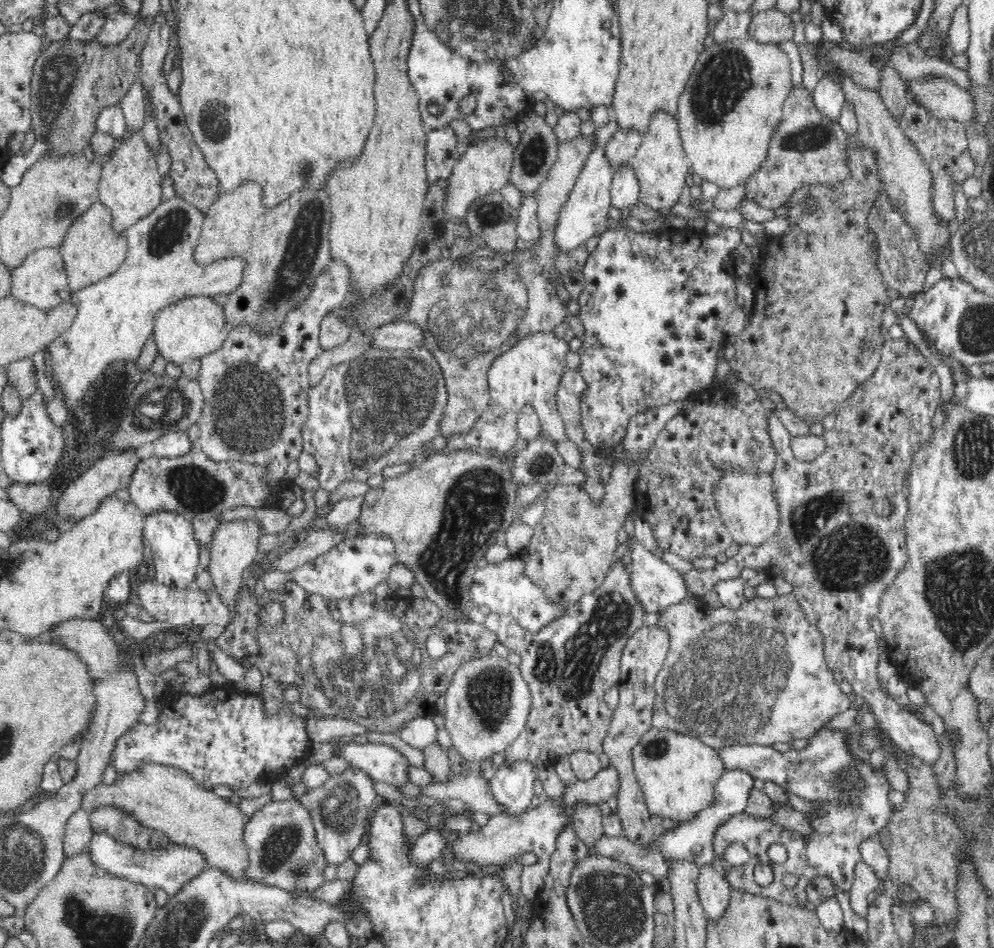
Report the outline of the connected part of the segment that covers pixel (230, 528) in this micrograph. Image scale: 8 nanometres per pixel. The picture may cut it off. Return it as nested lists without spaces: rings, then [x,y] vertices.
[[[258,518],[230,519],[230,521],[220,520],[220,526],[212,532],[212,540],[208,548],[210,553],[210,564],[207,570],[213,580],[215,592],[222,596],[222,601],[232,605],[235,601],[234,595],[240,591],[243,584],[241,572],[245,566],[252,563],[252,560],[259,558],[258,542],[266,535],[262,524]]]

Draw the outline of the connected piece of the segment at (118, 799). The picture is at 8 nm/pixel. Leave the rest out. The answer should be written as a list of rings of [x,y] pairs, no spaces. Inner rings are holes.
[[[142,761],[132,770],[117,772],[114,782],[98,783],[82,796],[81,807],[88,814],[100,806],[111,806],[133,816],[138,824],[160,831],[170,838],[172,843],[198,847],[208,859],[207,866],[216,867],[234,880],[244,880],[244,867],[247,865],[248,857],[243,845],[243,826],[247,816],[230,803],[229,799],[220,797],[211,789],[198,784],[185,770]]]

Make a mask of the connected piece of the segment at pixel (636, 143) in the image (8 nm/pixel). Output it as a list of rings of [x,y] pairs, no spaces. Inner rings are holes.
[[[620,129],[609,140],[606,146],[606,154],[610,159],[612,168],[631,162],[637,154],[642,142],[643,134],[640,129]]]

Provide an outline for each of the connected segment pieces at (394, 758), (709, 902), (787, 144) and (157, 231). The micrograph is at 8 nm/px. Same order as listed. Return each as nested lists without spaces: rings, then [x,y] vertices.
[[[346,739],[337,750],[337,756],[346,760],[351,768],[365,772],[370,779],[396,786],[406,784],[405,768],[408,760],[395,748],[365,740],[356,743]]]
[[[708,863],[701,866],[697,894],[707,923],[719,922],[730,907],[732,887],[725,878],[722,866]]]
[[[792,87],[788,100],[784,102],[781,119],[772,134],[767,157],[745,184],[745,198],[750,200],[754,190],[756,198],[762,200],[762,206],[778,208],[782,204],[780,200],[766,202],[766,185],[768,198],[786,198],[802,185],[830,183],[835,186],[847,177],[845,146],[854,140],[842,132],[838,122],[828,122],[822,118],[813,104],[812,94],[807,94],[805,88]]]
[[[179,195],[164,202],[160,201],[154,210],[124,231],[127,237],[126,256],[118,270],[71,293],[71,298],[76,301],[76,316],[69,329],[47,348],[52,361],[53,376],[57,387],[64,393],[64,402],[69,412],[74,412],[74,404],[82,398],[88,384],[101,375],[100,372],[104,372],[114,362],[119,362],[122,368],[125,362],[137,360],[144,342],[153,333],[156,313],[163,306],[189,296],[228,295],[240,288],[244,268],[247,266],[246,257],[232,255],[207,263],[196,261],[194,250],[202,234],[204,218],[202,209]]]

